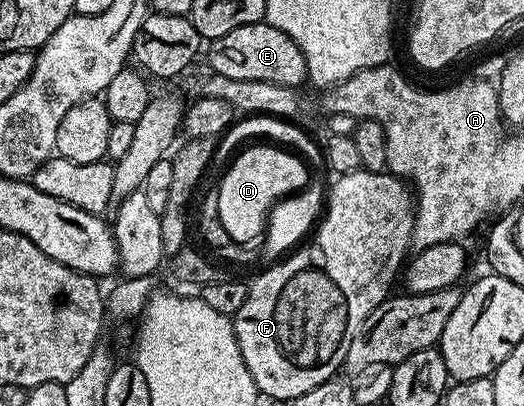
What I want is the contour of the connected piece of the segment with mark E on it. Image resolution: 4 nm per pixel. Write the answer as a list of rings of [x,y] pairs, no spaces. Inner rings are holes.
[[[268,21],[244,24],[244,28],[228,32],[228,36],[213,39],[209,46],[209,69],[220,76],[228,76],[232,80],[268,80],[268,84],[295,88],[307,81],[304,52],[300,52],[292,36],[284,36],[280,28],[272,28]]]

